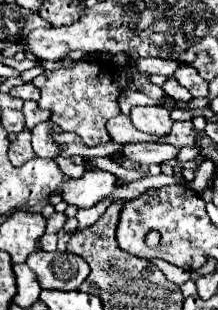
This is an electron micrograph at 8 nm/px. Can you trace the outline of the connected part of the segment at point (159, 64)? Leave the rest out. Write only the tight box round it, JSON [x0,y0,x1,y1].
[136,58,178,76]

